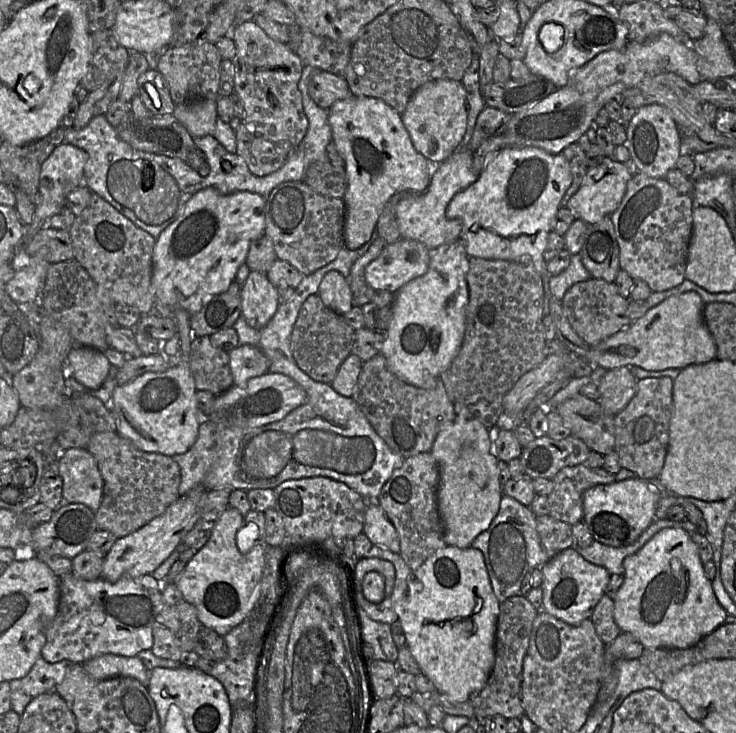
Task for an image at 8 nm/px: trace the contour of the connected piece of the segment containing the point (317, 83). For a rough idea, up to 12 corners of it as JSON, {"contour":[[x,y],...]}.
{"contour":[[322,70],[311,76],[308,92],[329,110],[352,96],[344,77]]}

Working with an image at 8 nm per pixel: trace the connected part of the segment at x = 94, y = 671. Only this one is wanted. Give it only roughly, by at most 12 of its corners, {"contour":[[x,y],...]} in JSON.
{"contour":[[104,654],[83,667],[97,680],[130,677],[146,688],[150,671],[138,656]]}

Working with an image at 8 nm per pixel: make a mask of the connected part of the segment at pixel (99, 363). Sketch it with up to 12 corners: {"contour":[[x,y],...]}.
{"contour":[[74,346],[66,368],[98,389],[111,364],[100,350]]}

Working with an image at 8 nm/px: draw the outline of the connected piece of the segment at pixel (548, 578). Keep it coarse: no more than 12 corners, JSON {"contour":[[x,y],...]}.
{"contour":[[573,547],[544,564],[541,610],[591,619],[611,577]]}

